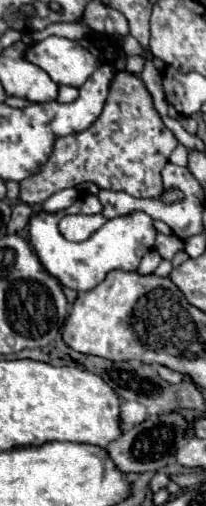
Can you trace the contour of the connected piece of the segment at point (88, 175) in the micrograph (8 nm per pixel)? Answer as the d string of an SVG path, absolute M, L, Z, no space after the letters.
M117 71L113 75L113 79L111 79L109 97L105 101L105 107L103 107L103 113L99 115L99 119L89 129L85 129L81 133L73 133L73 135L57 139L53 155L41 167L41 171L35 173L31 179L21 181L19 199L23 203L27 203L27 205L43 203L53 193L57 193L61 189L67 189L67 187L75 187L75 185L85 183L85 181L91 181L91 183L99 185L99 189L125 191L125 193L129 193L133 197L163 195L161 171L165 167L165 163L169 161L169 155L173 153L177 143L179 141L175 139L175 135L163 125L159 113L155 111L153 99L151 99L147 87L143 85L143 81L139 77L127 73L127 71Z

